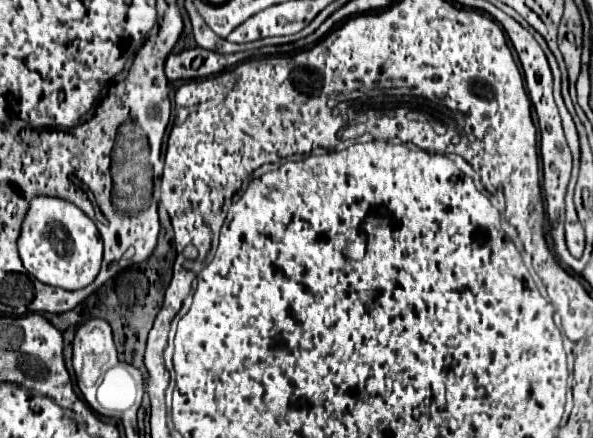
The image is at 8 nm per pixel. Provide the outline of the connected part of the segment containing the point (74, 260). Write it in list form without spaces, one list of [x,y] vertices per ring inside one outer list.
[[[37,196],[21,228],[19,254],[23,266],[39,282],[65,290],[81,290],[89,286],[99,274],[103,260],[103,240],[97,226],[77,206],[61,198]]]

